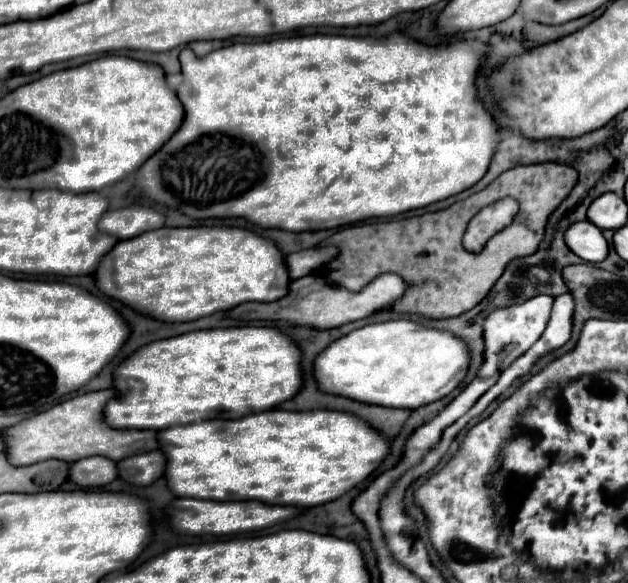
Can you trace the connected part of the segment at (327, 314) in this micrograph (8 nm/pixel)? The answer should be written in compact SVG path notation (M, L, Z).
M381 274L377 276L367 288L361 292L349 292L345 288L329 284L325 278L319 276L305 276L301 280L291 280L289 292L285 298L271 302L271 304L241 304L227 312L233 320L285 320L293 326L307 326L317 330L331 330L337 326L343 326L353 320L361 320L385 306L389 306L393 300L397 300L405 292L405 282L397 274Z

